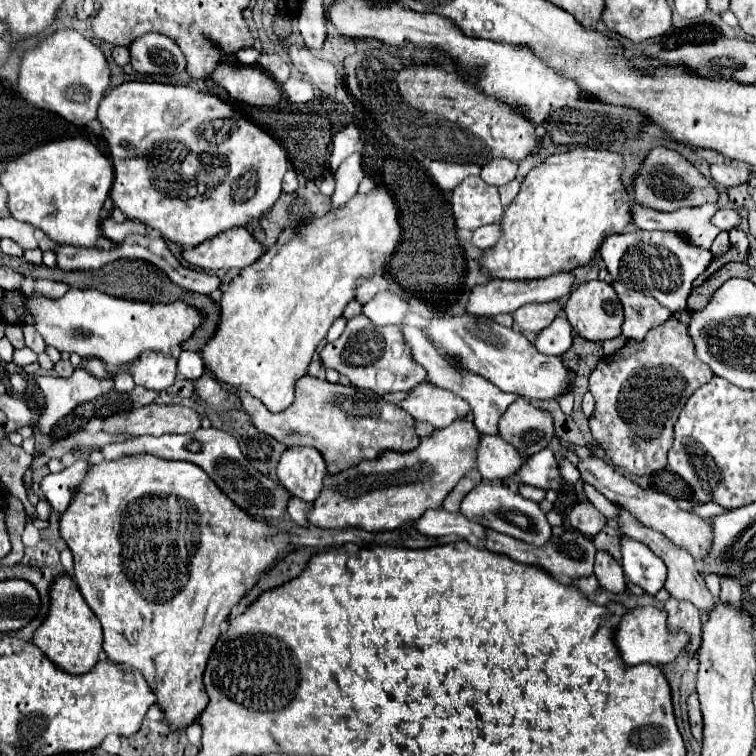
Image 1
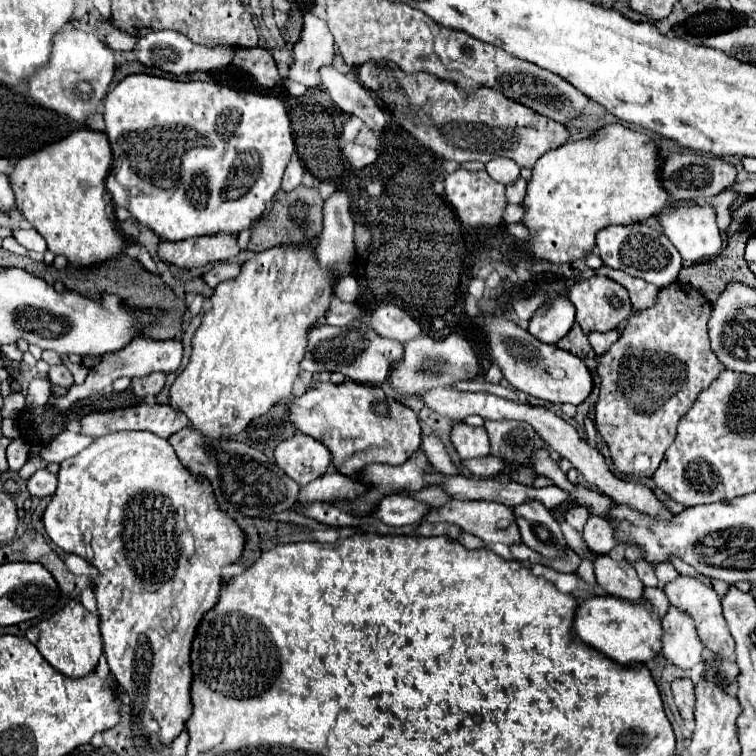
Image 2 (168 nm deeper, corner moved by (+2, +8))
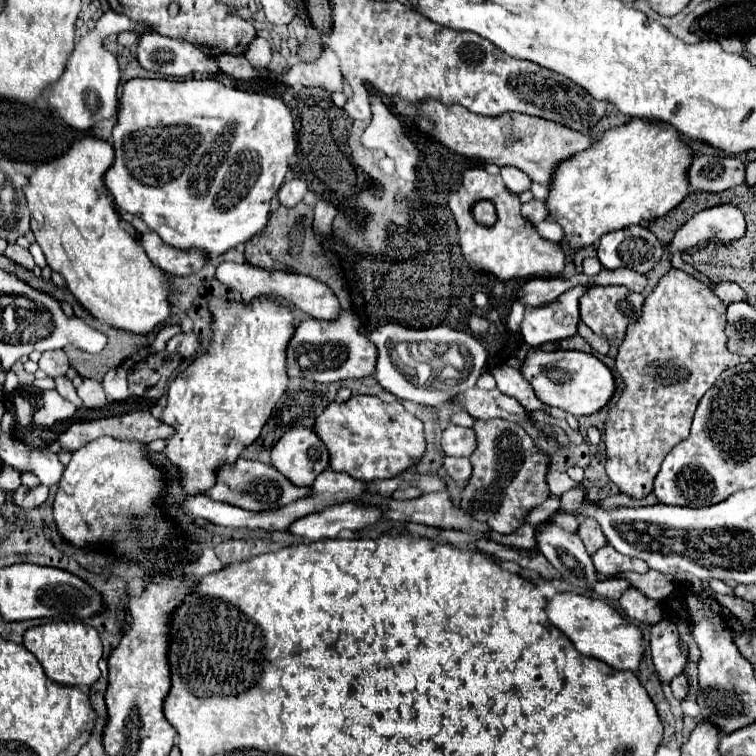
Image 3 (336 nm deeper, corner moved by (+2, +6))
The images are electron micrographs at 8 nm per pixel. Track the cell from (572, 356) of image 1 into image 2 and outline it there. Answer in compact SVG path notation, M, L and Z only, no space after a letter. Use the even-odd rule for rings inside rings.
M574 325L574 327L570 329L570 333L568 333L562 341L556 343L556 347L574 353L574 355L580 357L580 359L596 357L594 349L592 349L592 345L590 345L590 341L588 341L588 337L584 335L584 331L582 331L578 325Z

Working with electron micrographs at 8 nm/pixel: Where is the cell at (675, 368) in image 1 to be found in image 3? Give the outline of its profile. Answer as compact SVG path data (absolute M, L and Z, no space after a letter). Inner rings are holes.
M670 269L670 271L660 279L660 283L656 285L656 289L646 297L646 303L644 303L644 309L642 309L642 317L628 327L628 333L626 333L626 337L624 337L620 349L618 349L618 355L616 355L616 373L618 373L618 377L620 377L622 383L624 383L624 391L622 391L620 401L616 403L616 407L610 409L610 413L608 413L606 433L604 433L604 435L606 435L606 437L604 437L604 441L606 441L606 473L608 473L608 477L612 479L612 483L620 489L620 493L624 493L624 495L628 495L628 497L632 497L632 499L638 499L638 501L642 501L646 495L652 493L654 477L656 477L656 471L660 469L664 457L668 455L668 451L670 451L674 445L678 445L680 441L684 441L686 435L690 433L690 425L692 425L692 417L694 417L694 411L696 411L698 401L700 401L700 399L704 397L704 393L714 385L714 381L720 377L722 371L730 369L730 367L736 367L736 365L742 361L742 355L728 351L724 329L726 329L726 305L724 305L702 281L694 279L692 275L688 275L688 273L682 271L682 269Z

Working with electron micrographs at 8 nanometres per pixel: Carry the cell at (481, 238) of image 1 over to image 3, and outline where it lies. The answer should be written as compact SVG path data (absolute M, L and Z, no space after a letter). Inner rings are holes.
M532 199L528 203L522 205L522 215L526 219L530 219L534 225L540 223L542 219L548 219L548 209L546 209L546 203L538 201L538 199Z

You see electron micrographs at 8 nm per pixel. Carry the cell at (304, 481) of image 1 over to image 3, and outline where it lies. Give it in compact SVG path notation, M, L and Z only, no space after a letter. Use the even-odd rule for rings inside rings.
M292 427L288 429L280 441L272 447L272 465L294 485L310 487L316 479L316 475L324 469L328 469L328 449L318 439L318 435L310 427Z

